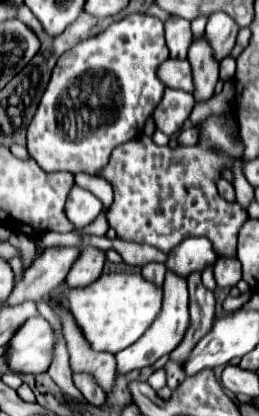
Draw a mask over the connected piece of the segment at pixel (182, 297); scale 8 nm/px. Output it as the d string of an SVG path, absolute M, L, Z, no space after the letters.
M167 272L165 274L165 282L163 282L163 290L165 290L165 302L161 308L161 314L157 316L157 320L151 324L149 332L145 332L145 336L141 336L141 340L137 340L137 344L125 348L123 352L115 354L117 358L117 372L125 374L131 370L139 370L143 366L155 364L163 354L169 354L183 338L187 326L189 326L189 294L187 288L187 280L183 276L177 276L177 272Z

